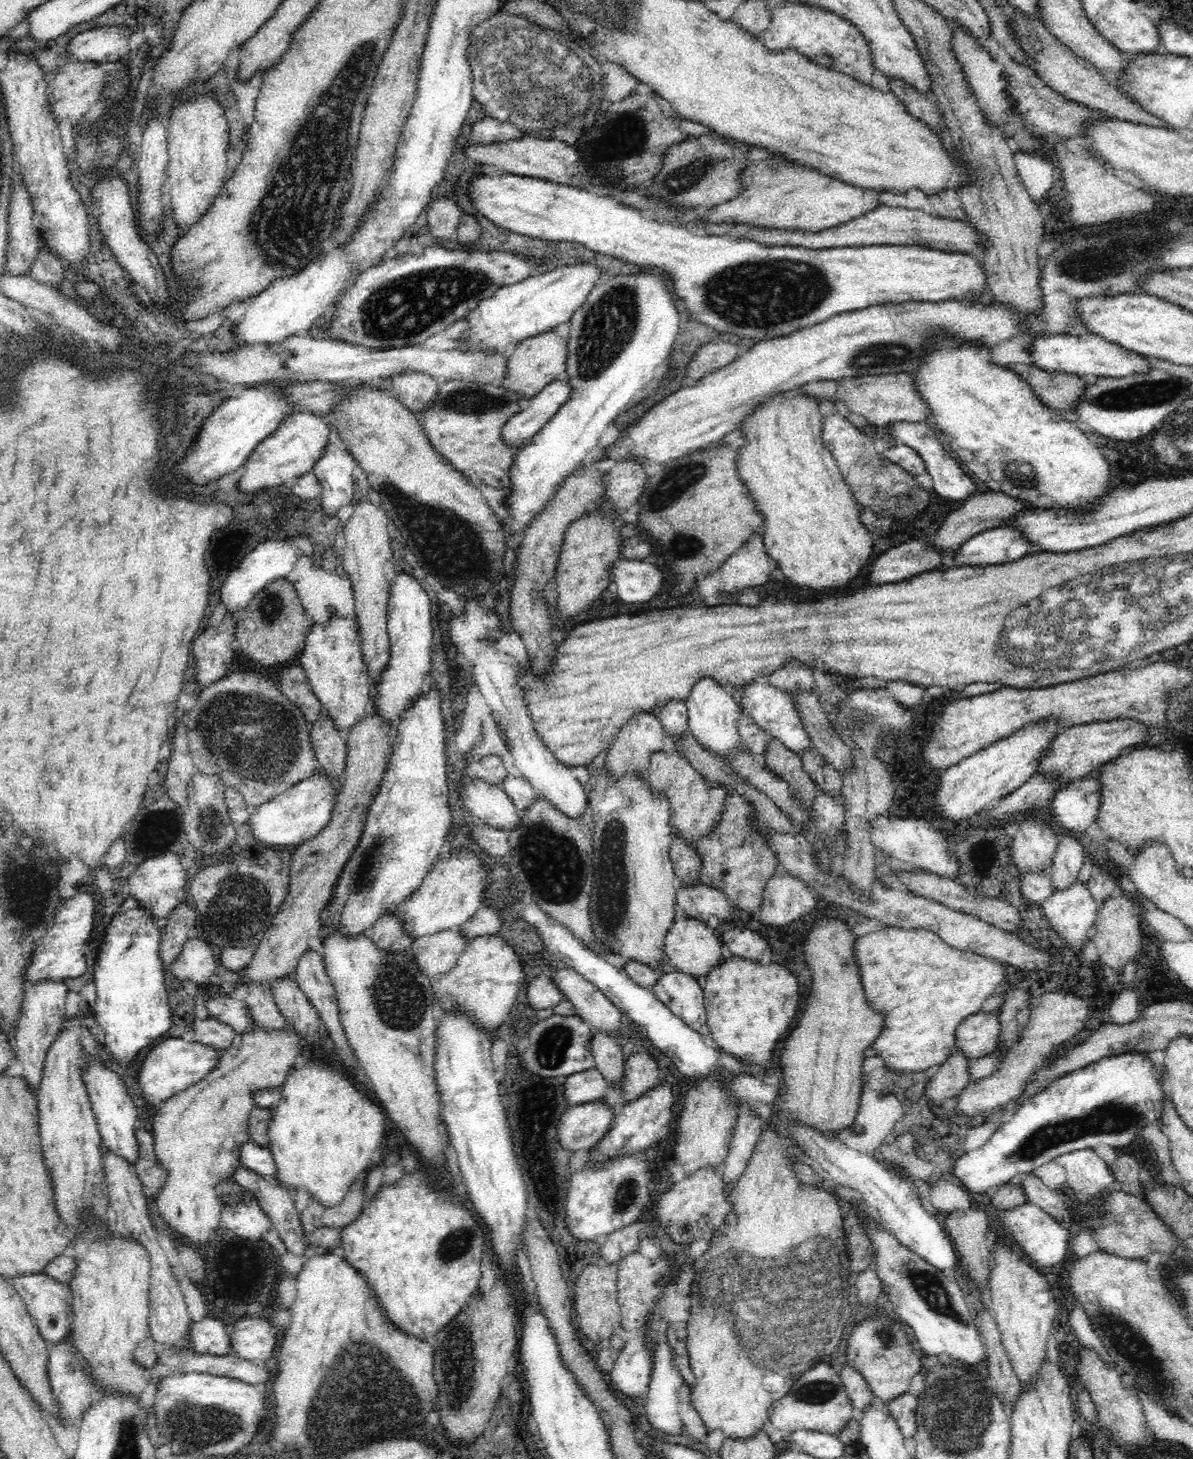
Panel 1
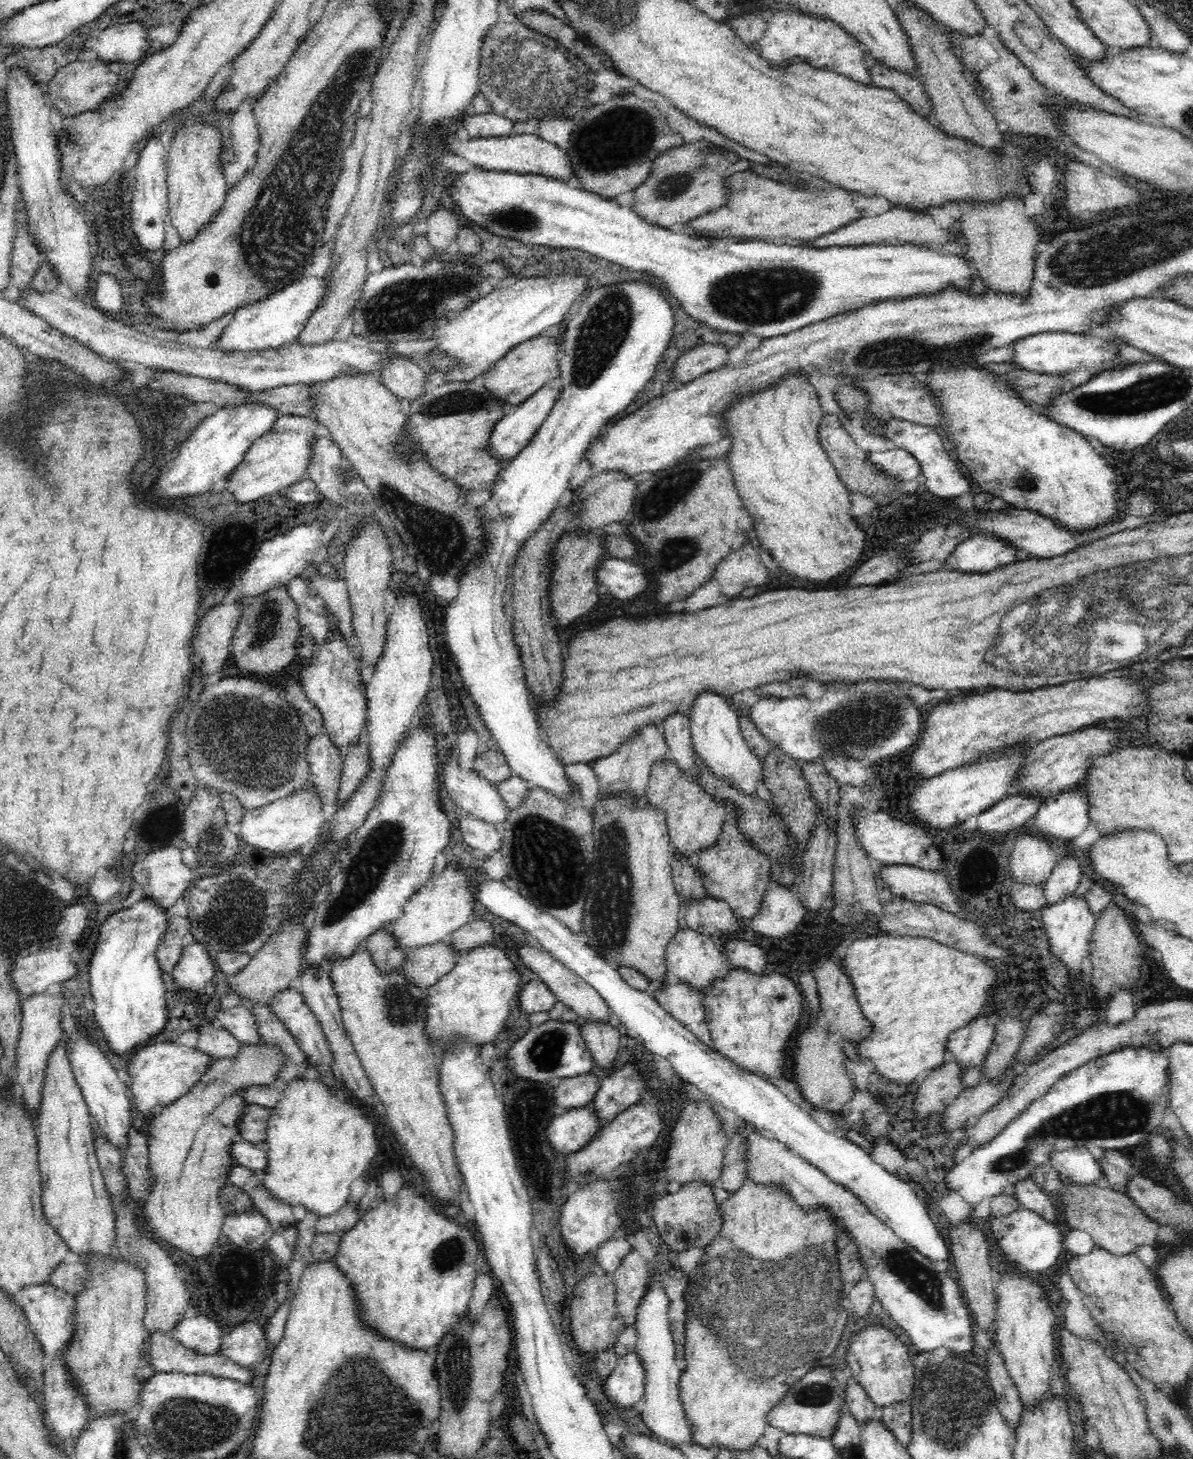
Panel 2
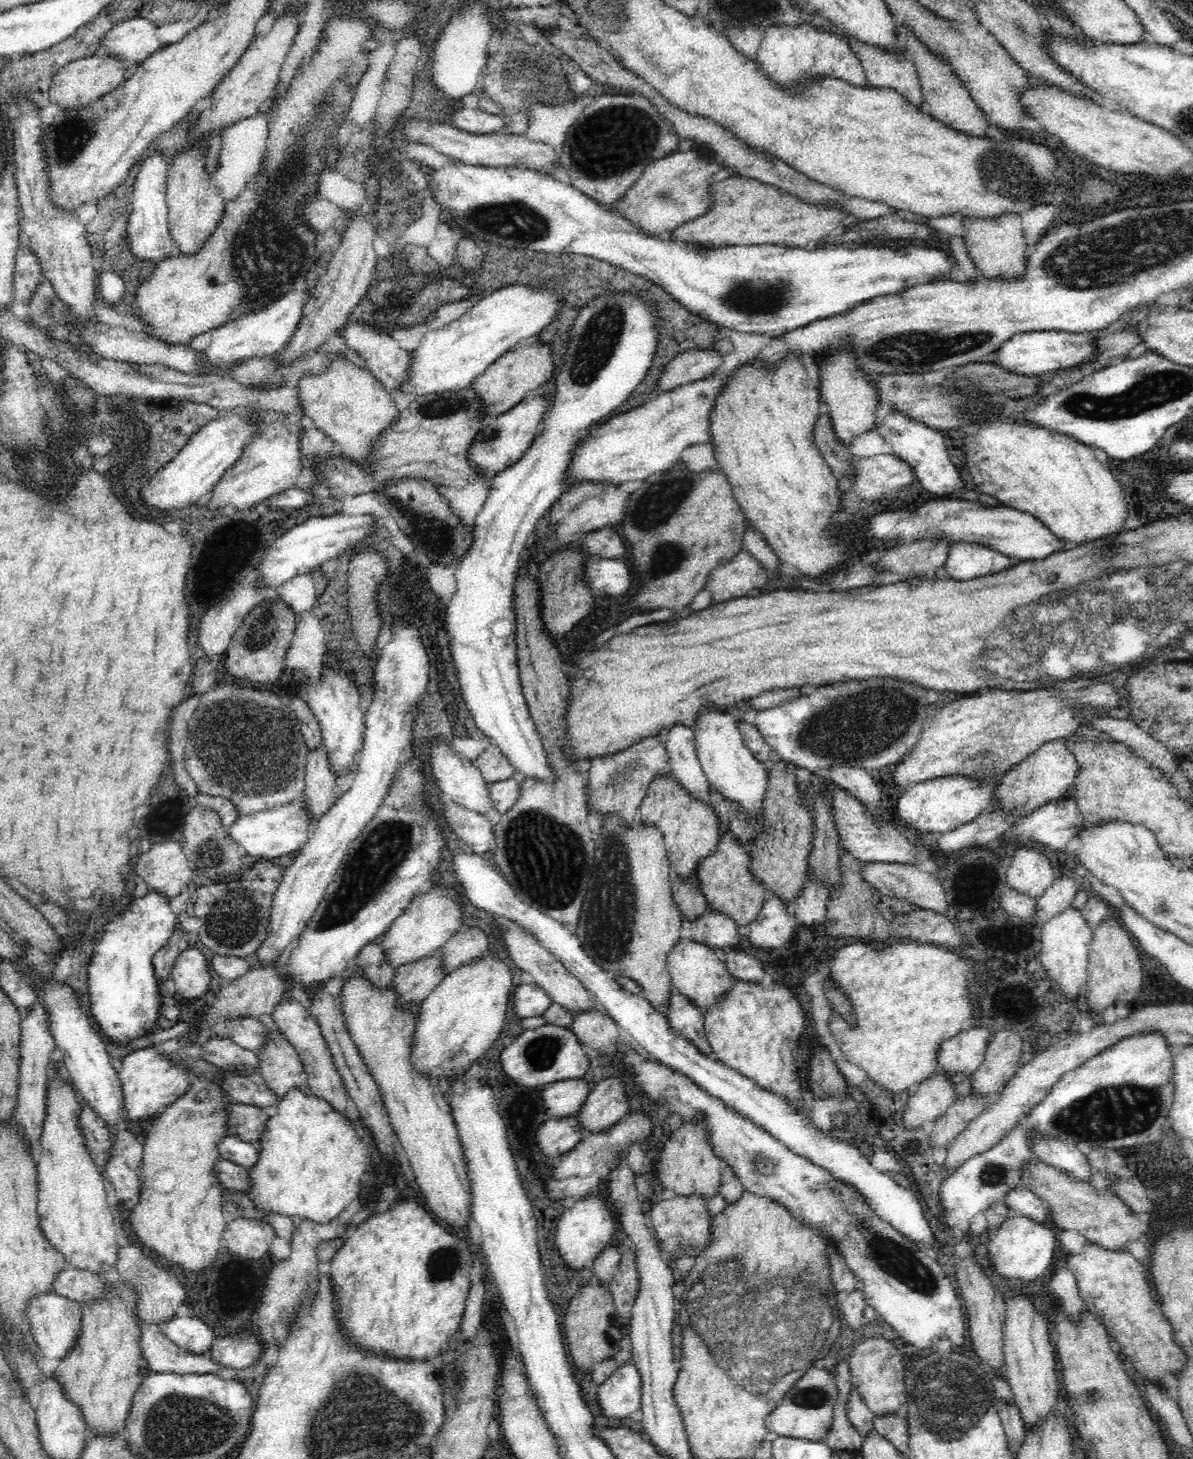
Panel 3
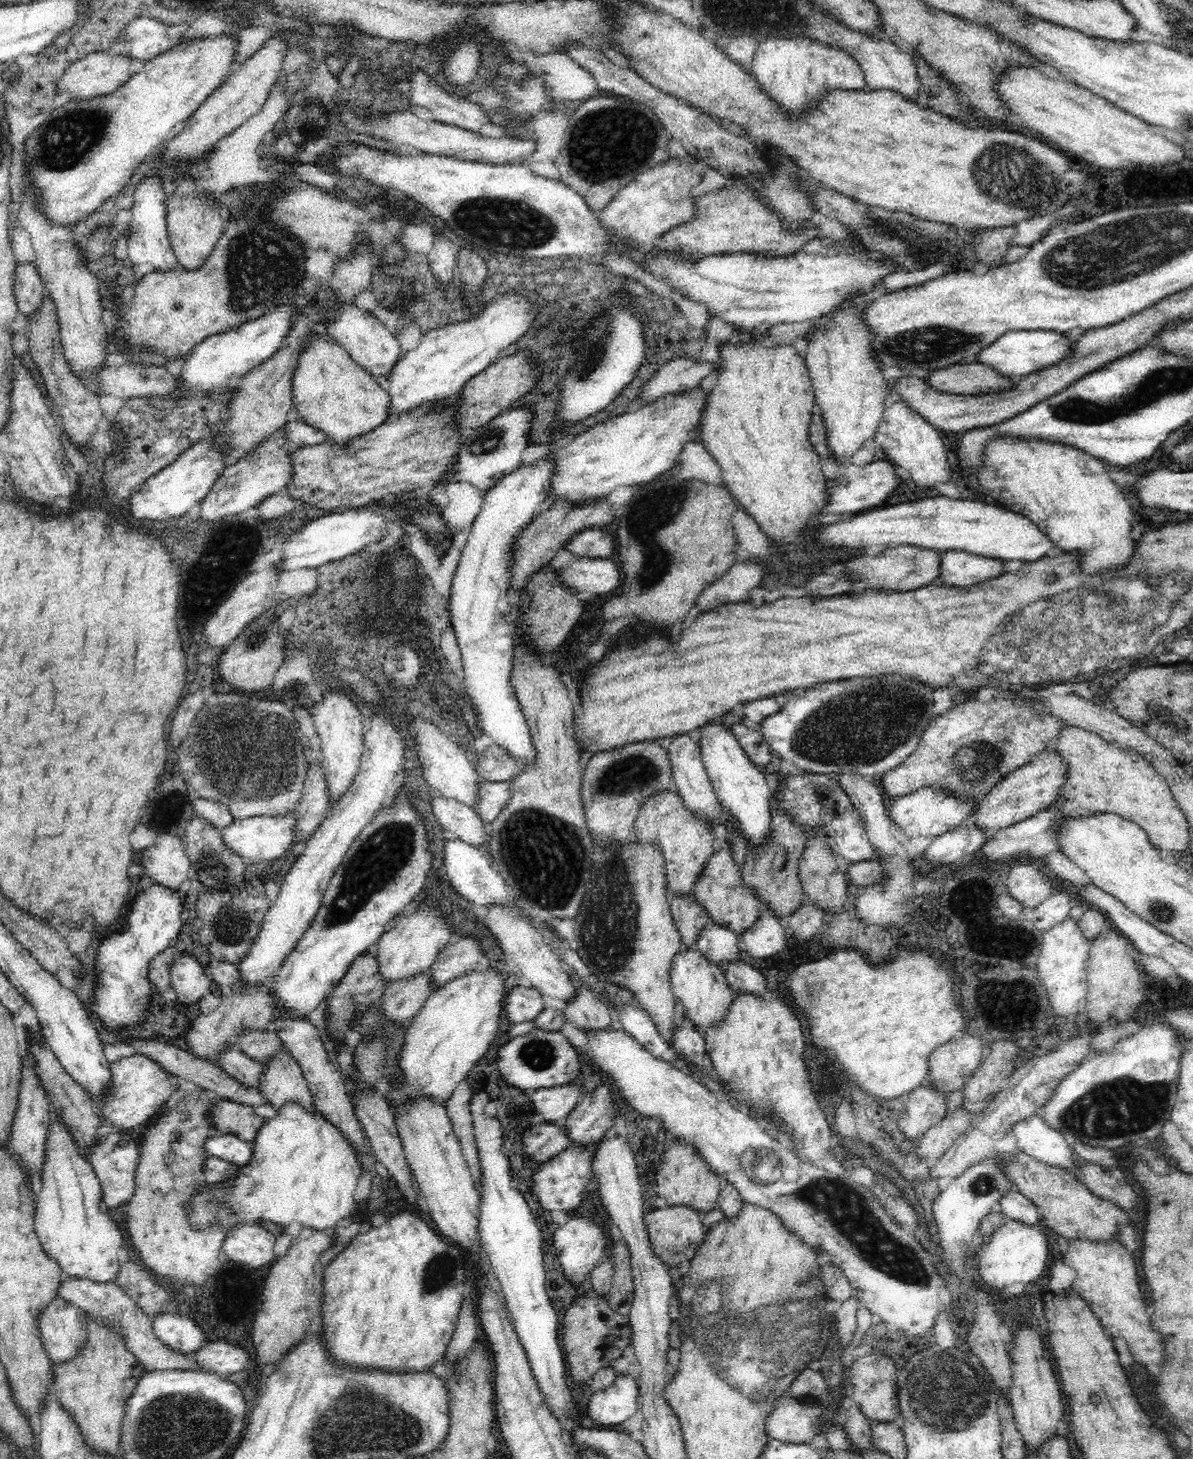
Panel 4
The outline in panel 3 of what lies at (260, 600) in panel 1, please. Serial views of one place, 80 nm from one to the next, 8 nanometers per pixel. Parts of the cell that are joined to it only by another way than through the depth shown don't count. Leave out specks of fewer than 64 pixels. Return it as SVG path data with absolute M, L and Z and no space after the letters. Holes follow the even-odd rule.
M258 603L244 618L234 633L232 642L226 651L224 668L236 681L255 683L256 686L274 684L283 673L286 664L287 650L291 648L290 640L296 634L294 612L288 610L286 604Z

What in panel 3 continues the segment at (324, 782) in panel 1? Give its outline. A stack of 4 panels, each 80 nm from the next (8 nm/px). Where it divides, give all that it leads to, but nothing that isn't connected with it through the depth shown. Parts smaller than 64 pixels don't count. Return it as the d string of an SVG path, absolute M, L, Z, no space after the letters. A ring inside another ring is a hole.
M300 798L280 807L257 811L255 814L240 816L237 822L226 828L228 834L240 845L242 853L254 856L256 860L273 860L305 847L315 828L315 818L307 806L307 800Z

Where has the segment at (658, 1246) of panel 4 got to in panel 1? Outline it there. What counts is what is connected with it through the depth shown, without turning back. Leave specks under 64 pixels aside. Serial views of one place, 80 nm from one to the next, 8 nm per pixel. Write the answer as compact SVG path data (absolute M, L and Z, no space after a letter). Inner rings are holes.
M712 1163L674 1183L662 1194L656 1208L666 1236L670 1236L676 1244L691 1244L695 1240L710 1243L726 1215L732 1210L730 1195L723 1191L726 1184L721 1169L716 1169Z

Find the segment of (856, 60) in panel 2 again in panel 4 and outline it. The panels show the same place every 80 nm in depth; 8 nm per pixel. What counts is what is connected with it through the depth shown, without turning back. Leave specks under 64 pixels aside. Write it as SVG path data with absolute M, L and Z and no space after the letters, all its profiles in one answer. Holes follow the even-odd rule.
M768 36L764 42L760 42L760 48L756 51L749 70L759 86L762 86L762 89L767 91L767 94L770 94L771 98L774 98L790 116L800 115L805 110L804 106L812 106L826 90L836 90L837 87L843 87L844 90L865 89L864 73L856 59L852 58L852 55L848 54L846 50L801 36L796 36L796 38Z

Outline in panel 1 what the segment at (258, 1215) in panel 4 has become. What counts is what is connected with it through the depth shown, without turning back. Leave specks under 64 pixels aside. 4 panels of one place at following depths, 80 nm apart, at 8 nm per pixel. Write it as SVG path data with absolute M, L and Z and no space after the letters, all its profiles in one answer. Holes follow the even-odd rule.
M310 1060L304 1068L290 1072L290 1074L287 1074L285 1083L280 1089L281 1099L279 1100L278 1106L272 1109L271 1125L268 1127L267 1132L269 1136L268 1149L272 1153L272 1158L277 1170L273 1178L280 1187L290 1186L290 1188L295 1188L296 1190L298 1190L298 1188L304 1188L313 1200L319 1202L319 1204L325 1206L325 1208L332 1208L332 1206L336 1206L344 1200L348 1188L350 1188L353 1181L358 1178L358 1174L366 1171L366 1169L372 1165L370 1156L372 1156L372 1152L374 1152L376 1148L379 1148L383 1144L383 1139L385 1139L384 1128L386 1128L386 1124L384 1124L384 1122L386 1122L386 1113L382 1112L382 1108L378 1108L376 1104L372 1104L372 1102L368 1100L368 1094L360 1090L360 1084L352 1078L351 1073L350 1078L348 1078L342 1070L338 1070L336 1066L332 1066L328 1060Z

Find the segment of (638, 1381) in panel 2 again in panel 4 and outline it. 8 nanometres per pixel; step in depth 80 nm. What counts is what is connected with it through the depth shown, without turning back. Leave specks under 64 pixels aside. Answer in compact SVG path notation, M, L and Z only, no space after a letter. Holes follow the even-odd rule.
M618 1374L610 1386L592 1393L586 1414L600 1426L612 1428L640 1412L639 1388L634 1377Z

